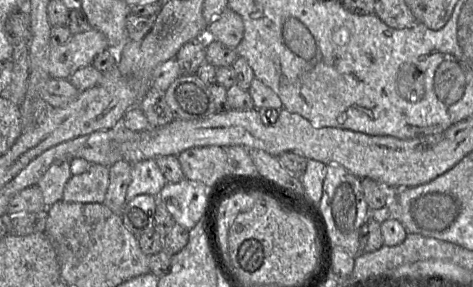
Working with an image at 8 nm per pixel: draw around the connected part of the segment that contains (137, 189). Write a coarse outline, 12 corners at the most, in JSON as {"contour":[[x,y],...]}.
{"contour":[[155,159],[132,165],[126,204],[158,196],[167,181]]}

